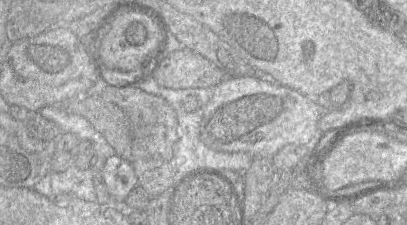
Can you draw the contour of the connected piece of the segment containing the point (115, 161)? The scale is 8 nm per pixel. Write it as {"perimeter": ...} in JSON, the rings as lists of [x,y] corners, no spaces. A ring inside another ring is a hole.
{"perimeter":[[[117,154],[106,160],[101,173],[110,196],[119,204],[124,204],[128,195],[138,185],[132,163]]]}

